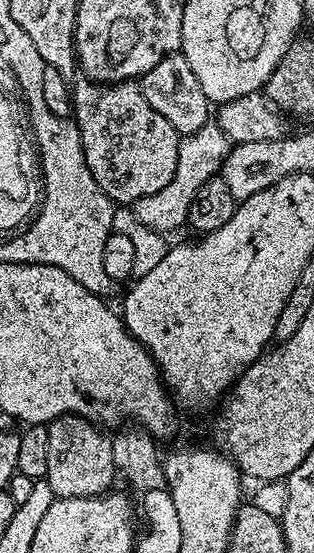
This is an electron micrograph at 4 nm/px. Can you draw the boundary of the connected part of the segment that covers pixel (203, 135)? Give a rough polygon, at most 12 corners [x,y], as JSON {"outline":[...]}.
{"outline":[[216,124],[185,135],[176,172],[132,204],[159,232],[185,227],[192,196],[221,171],[228,139]]}

